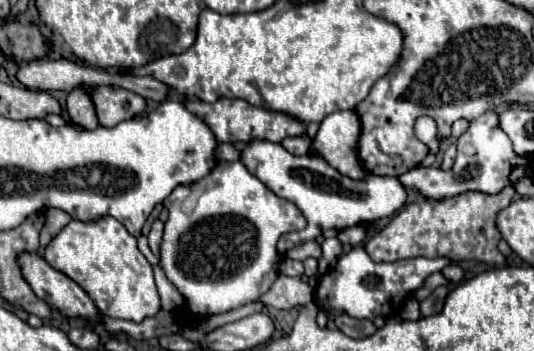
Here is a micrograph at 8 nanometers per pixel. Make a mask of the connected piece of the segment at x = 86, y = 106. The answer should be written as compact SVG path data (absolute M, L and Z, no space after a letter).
M79 86L79 90L71 90L67 100L67 112L71 116L71 122L81 124L87 130L95 130L99 126L95 106L91 102L91 88Z

